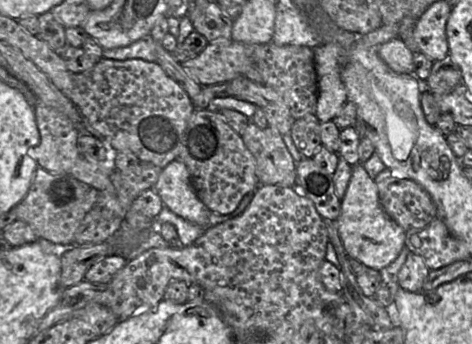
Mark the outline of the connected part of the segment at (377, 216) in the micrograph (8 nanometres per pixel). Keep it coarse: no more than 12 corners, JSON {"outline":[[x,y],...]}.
{"outline":[[353,166],[336,224],[348,257],[389,266],[406,231]]}

